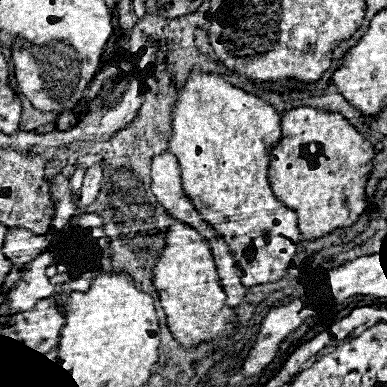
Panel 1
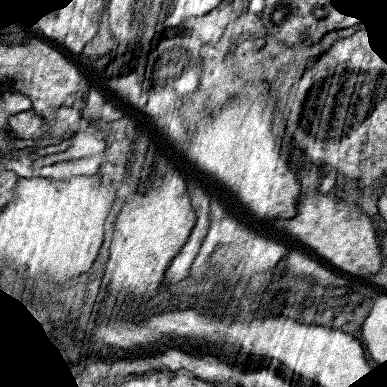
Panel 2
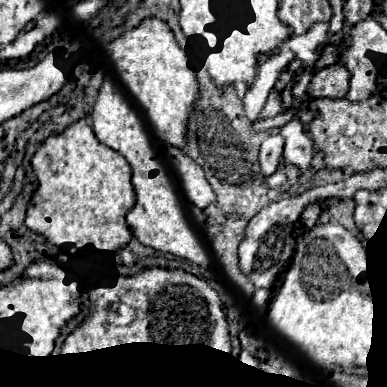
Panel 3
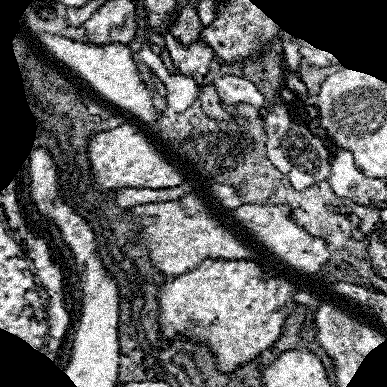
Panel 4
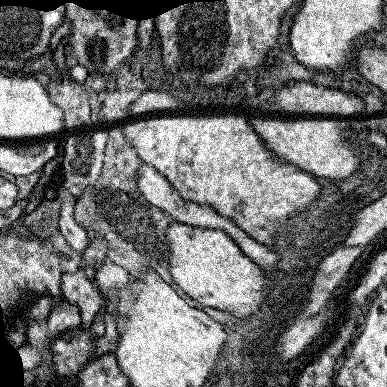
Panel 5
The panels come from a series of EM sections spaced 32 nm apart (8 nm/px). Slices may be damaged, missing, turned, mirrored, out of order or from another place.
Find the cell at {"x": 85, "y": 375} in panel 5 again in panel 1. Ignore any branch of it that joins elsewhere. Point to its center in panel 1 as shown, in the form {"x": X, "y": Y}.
{"x": 39, "y": 329}

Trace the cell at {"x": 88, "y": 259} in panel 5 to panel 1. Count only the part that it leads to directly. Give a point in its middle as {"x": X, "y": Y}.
{"x": 93, "y": 175}

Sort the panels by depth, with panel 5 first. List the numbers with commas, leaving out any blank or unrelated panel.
5, 4, 2, 3, 1

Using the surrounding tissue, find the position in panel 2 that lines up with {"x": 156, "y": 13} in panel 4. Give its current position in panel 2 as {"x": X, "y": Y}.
{"x": 0, "y": 146}

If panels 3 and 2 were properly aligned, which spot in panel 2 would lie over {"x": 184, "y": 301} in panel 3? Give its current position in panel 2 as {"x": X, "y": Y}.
{"x": 315, "y": 115}

